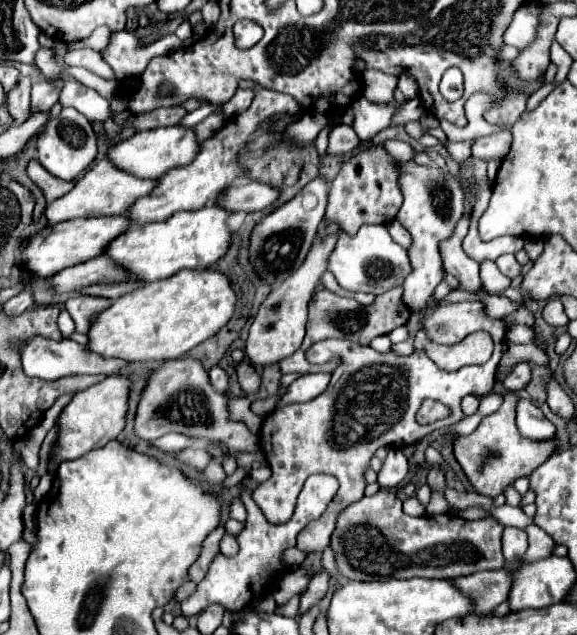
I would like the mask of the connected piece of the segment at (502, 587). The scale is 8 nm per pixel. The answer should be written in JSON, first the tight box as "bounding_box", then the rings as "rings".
{"bounding_box":[452,562,520,614],"rings":[[[510,562],[502,570],[486,570],[486,572],[476,572],[470,576],[454,578],[452,582],[468,596],[474,598],[476,602],[476,614],[490,612],[496,608],[500,602],[504,602],[510,594],[510,582],[512,582],[512,572],[518,570],[520,562]]]}

